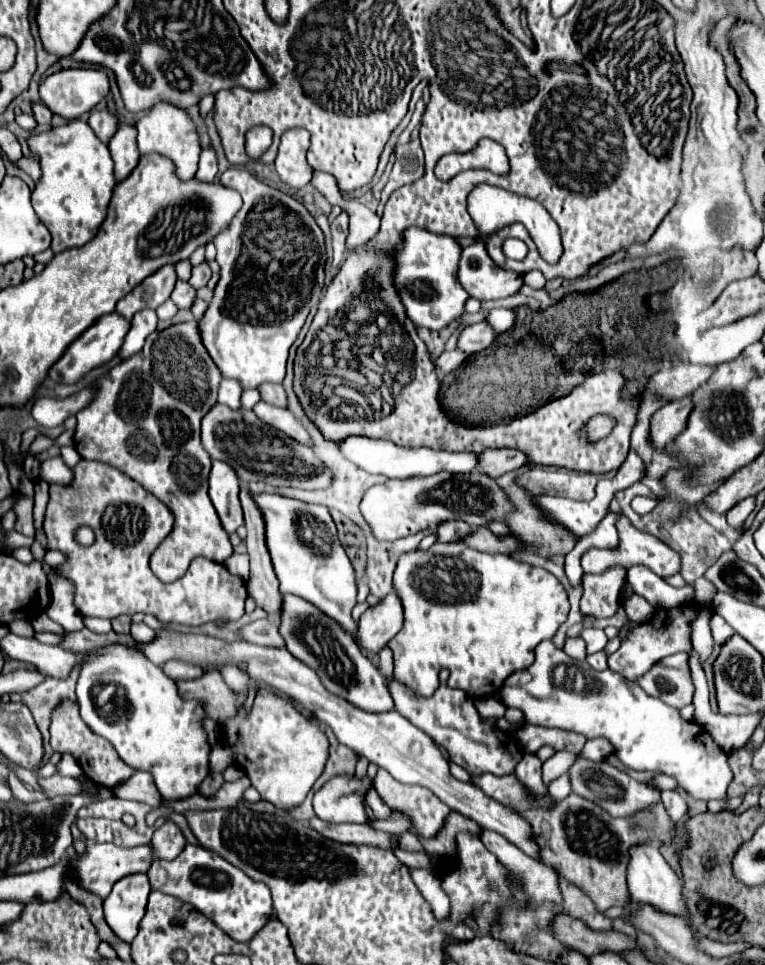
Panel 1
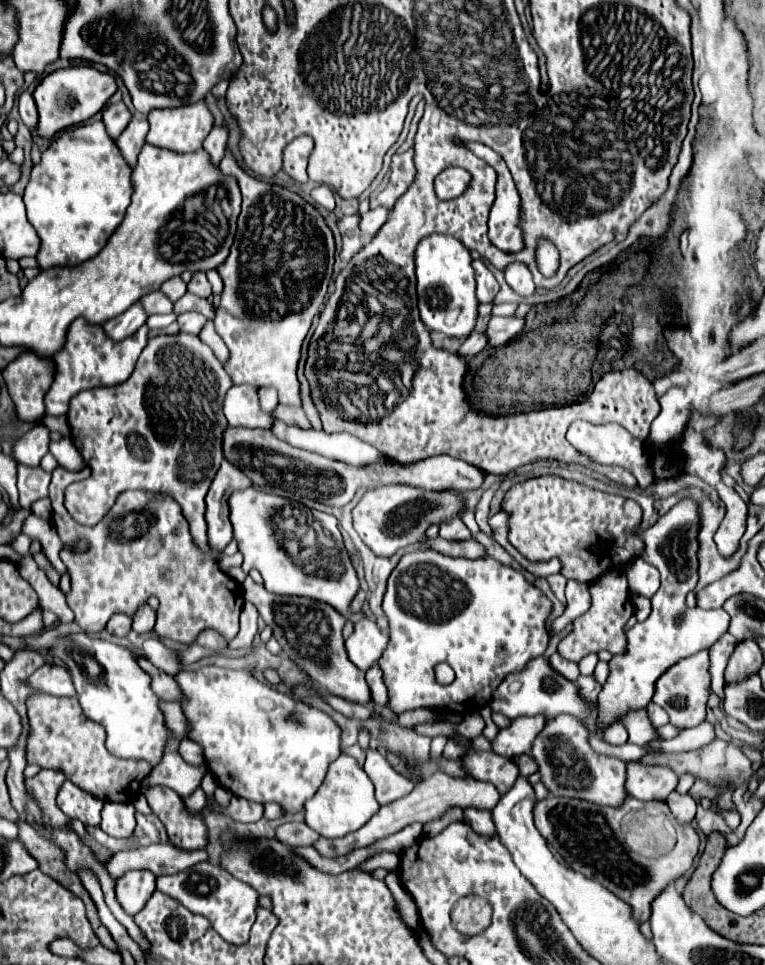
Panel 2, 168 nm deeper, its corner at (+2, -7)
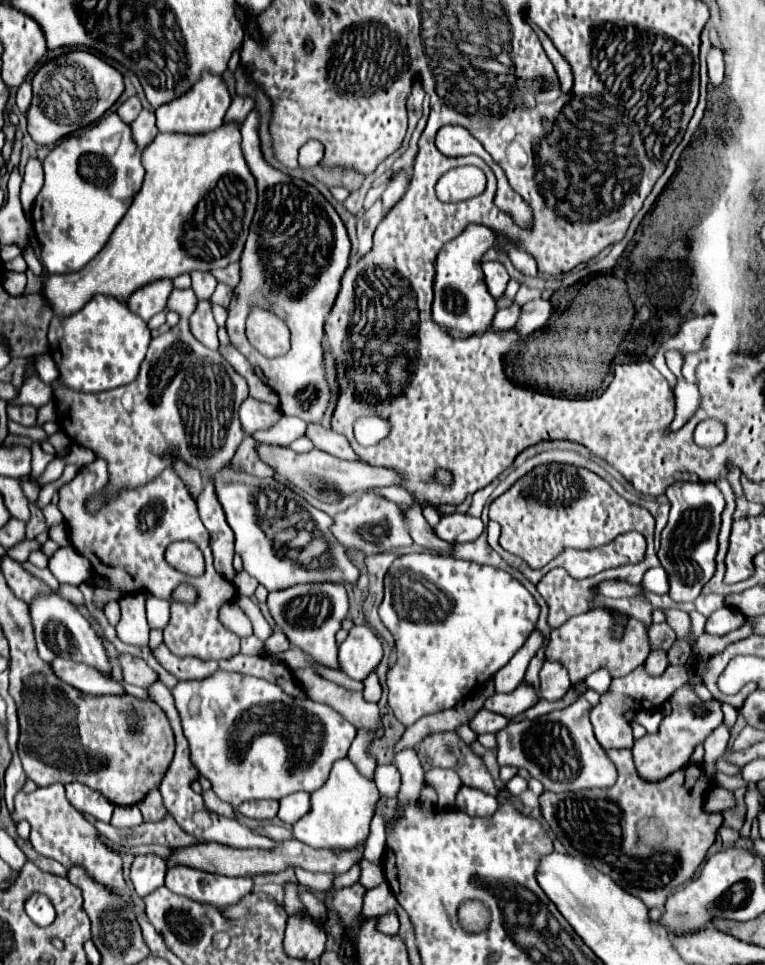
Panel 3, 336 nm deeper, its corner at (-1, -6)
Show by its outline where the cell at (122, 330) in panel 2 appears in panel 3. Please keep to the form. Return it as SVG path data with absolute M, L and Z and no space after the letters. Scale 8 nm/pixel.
M159 279L159 283L149 283L147 287L141 287L131 295L129 307L145 321L149 321L155 313L161 313L167 305L169 291L173 291L173 281L171 279Z

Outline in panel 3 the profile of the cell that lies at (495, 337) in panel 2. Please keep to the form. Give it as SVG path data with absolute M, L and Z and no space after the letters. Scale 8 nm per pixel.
M533 299L533 301L523 305L523 313L521 313L515 329L521 335L531 335L533 331L541 329L549 321L553 311L555 311L555 307L553 307L551 301L547 301L547 299Z

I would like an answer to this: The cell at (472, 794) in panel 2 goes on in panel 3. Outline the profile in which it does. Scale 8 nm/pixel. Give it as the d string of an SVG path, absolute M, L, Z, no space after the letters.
M287 839L283 843L277 843L273 849L235 849L229 845L221 845L221 843L203 843L203 845L183 847L183 849L173 851L173 857L169 859L167 865L169 867L187 865L187 867L195 867L201 871L209 871L209 873L229 875L229 877L241 877L241 875L253 877L253 875L265 875L265 873L281 873L285 869L295 869L295 867L301 867L311 873L341 875L341 873L347 873L359 857L363 857L363 845L359 849L345 851L343 855L333 855L331 851L315 851L295 839Z

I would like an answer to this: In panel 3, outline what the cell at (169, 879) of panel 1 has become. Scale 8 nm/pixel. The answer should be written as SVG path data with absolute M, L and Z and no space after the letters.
M175 865L165 877L167 889L177 895L185 895L197 903L213 905L217 909L237 903L243 895L251 893L251 877L223 877L215 873L205 873L199 869Z

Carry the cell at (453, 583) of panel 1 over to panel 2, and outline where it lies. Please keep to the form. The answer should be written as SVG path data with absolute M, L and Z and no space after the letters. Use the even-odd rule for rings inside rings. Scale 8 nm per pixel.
M422 548L422 550L416 550L416 552L408 552L406 556L400 558L398 566L392 570L390 578L388 578L388 588L386 588L386 594L384 594L384 614L388 618L388 624L390 624L390 644L388 648L384 650L384 654L380 656L378 664L384 672L384 684L388 688L388 694L390 694L390 710L394 714L400 714L404 710L412 710L412 708L438 708L438 710L446 710L446 712L454 712L454 714L460 714L464 710L474 710L474 708L482 708L490 702L492 698L492 692L498 688L498 684L508 676L508 674L516 674L520 670L524 670L528 666L530 660L538 658L544 654L546 646L548 646L548 640L550 640L550 634L548 634L548 618L552 614L552 602L542 594L540 588L536 588L532 582L528 582L524 578L522 572L510 568L510 566L504 566L500 564L498 560L492 560L490 556L484 556L484 558L476 558L476 560L470 560L470 558L452 558L452 556L446 556L446 554L440 554L432 548ZM440 662L446 662L454 672L456 672L456 680L448 686L440 686L434 678L434 666L440 664Z

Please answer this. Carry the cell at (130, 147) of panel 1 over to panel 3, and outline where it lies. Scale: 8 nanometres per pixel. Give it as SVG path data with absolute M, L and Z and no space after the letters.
M143 109L139 113L139 117L131 123L131 127L133 127L135 143L139 145L139 149L145 149L155 139L155 135L159 133L157 125L155 125L155 111L153 109Z

